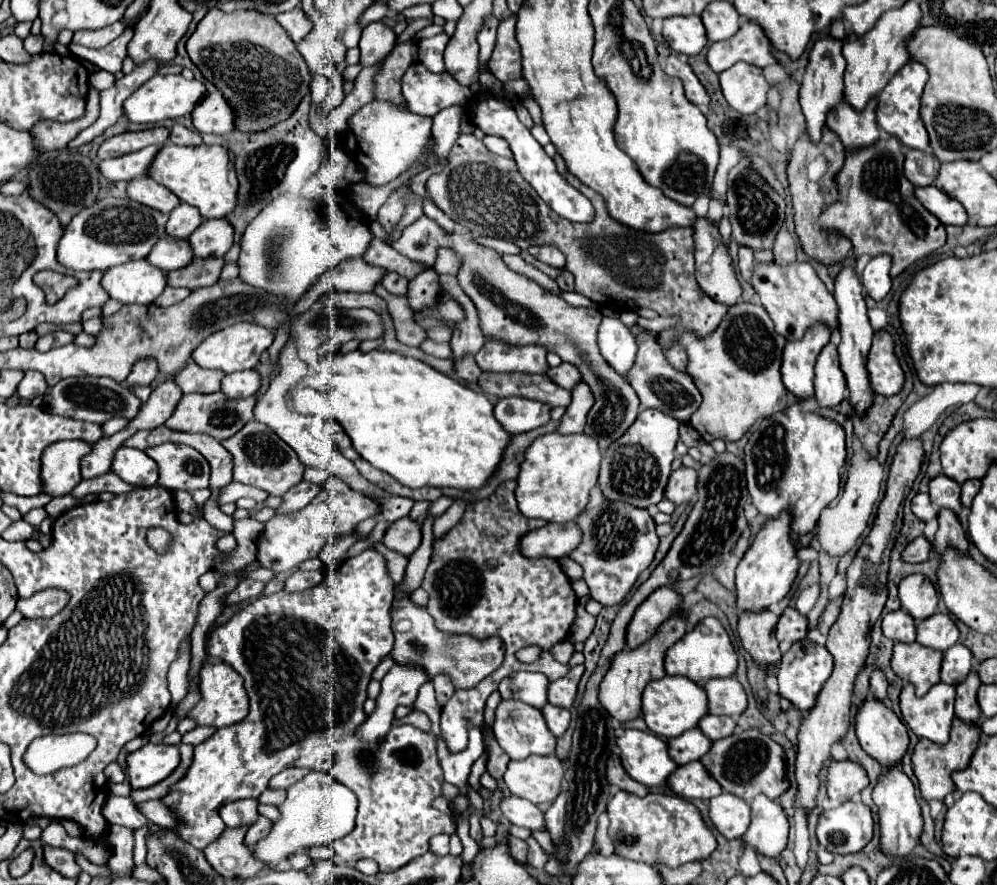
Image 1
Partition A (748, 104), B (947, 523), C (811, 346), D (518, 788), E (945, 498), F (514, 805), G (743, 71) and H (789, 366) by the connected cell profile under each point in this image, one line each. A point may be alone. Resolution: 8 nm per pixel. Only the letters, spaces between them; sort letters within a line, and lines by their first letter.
A G
B
C H
D
E
F

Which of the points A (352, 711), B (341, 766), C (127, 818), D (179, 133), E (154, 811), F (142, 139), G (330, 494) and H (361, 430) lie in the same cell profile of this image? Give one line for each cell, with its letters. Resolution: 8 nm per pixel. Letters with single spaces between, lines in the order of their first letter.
A B
C
D
E
F
G
H

